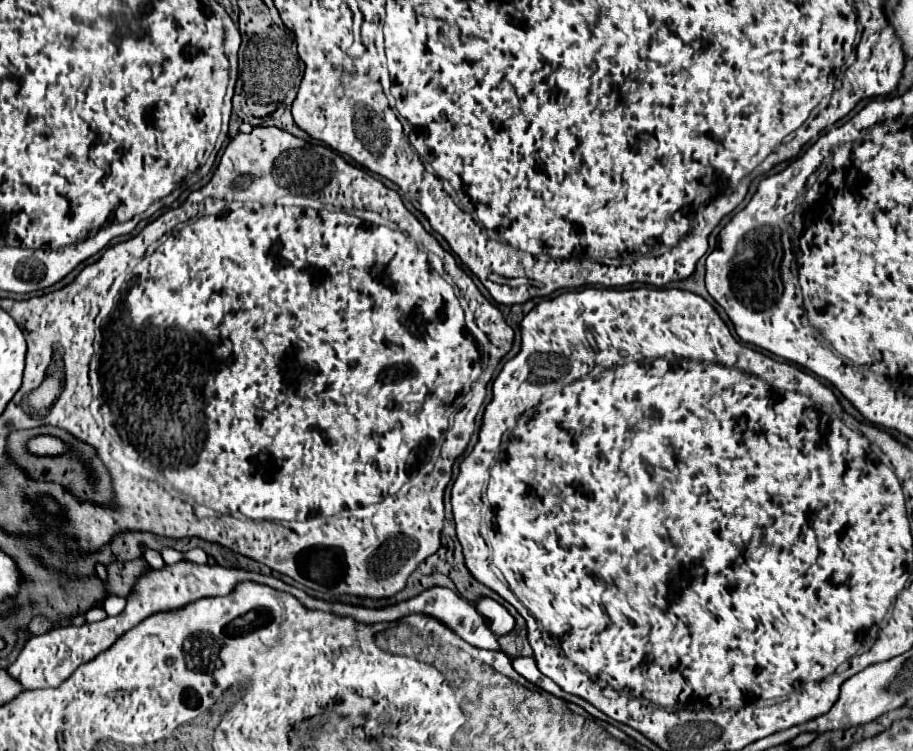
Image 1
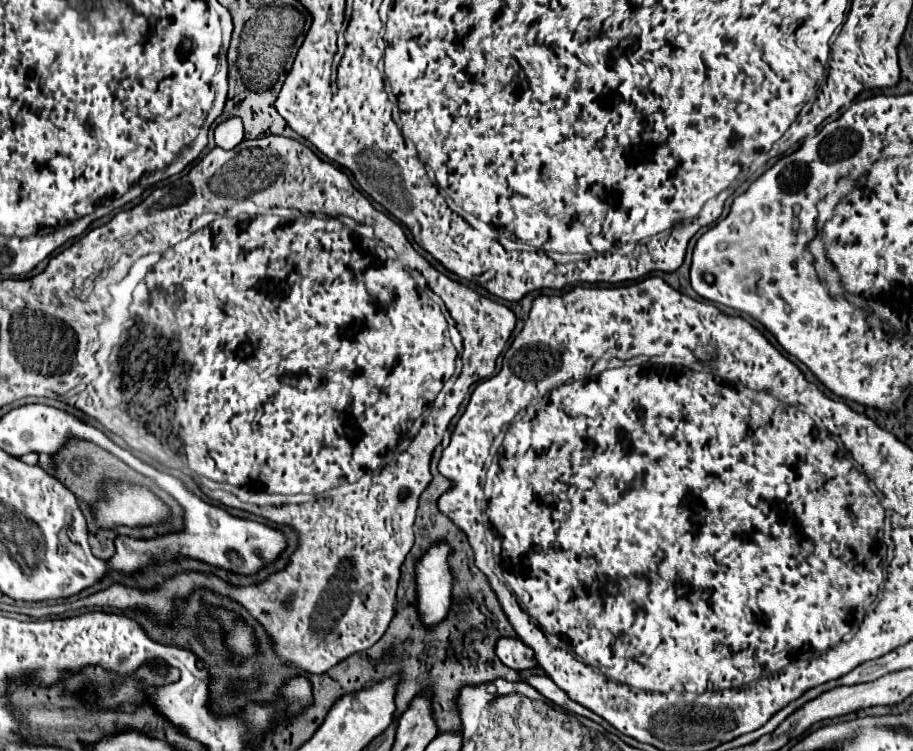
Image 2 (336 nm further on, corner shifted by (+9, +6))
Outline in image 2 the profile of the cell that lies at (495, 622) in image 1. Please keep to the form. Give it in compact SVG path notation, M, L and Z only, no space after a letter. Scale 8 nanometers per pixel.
M501 638L497 642L497 656L509 668L519 670L519 672L537 666L535 652L529 646L525 646L519 638Z

